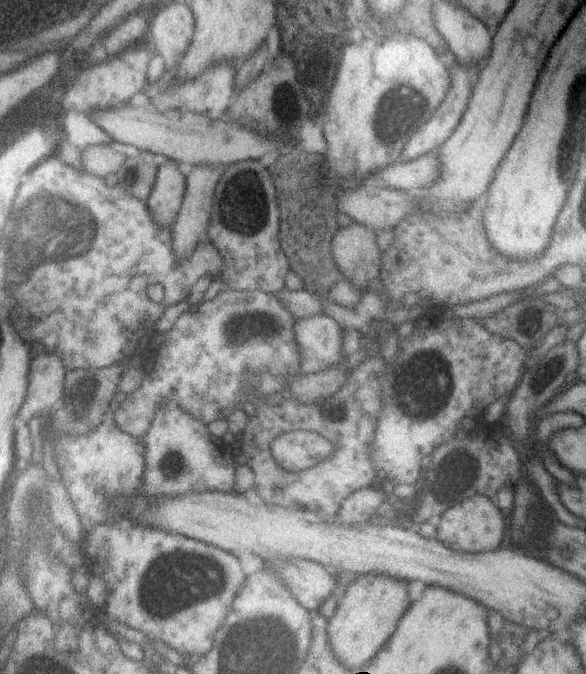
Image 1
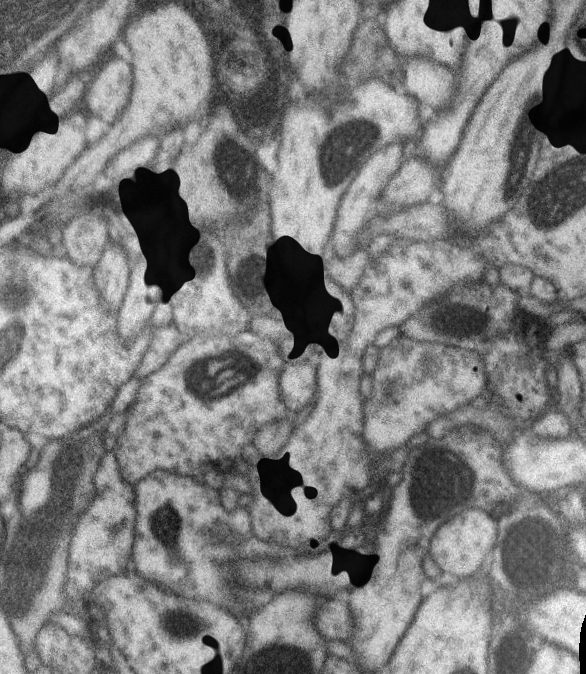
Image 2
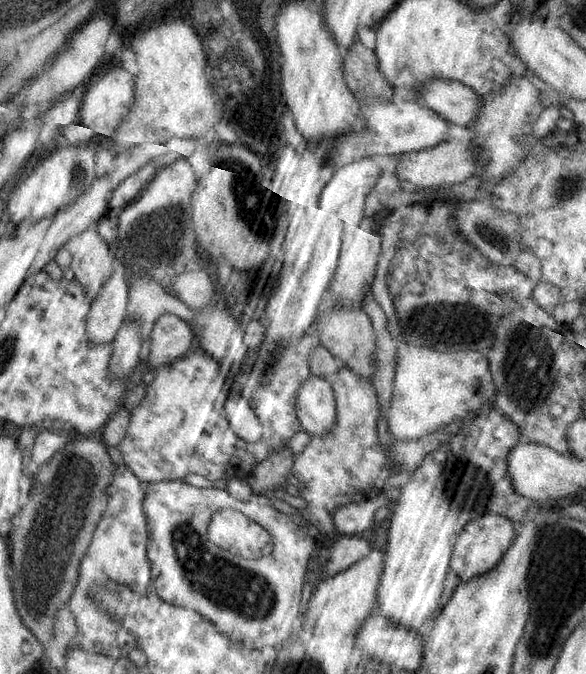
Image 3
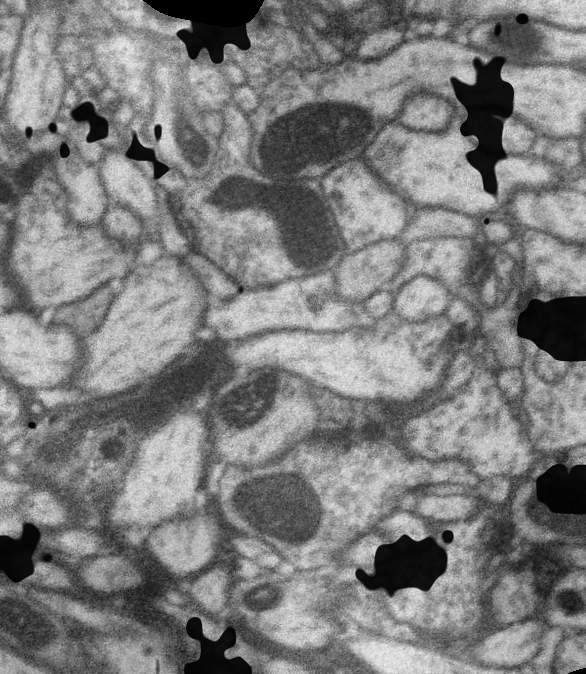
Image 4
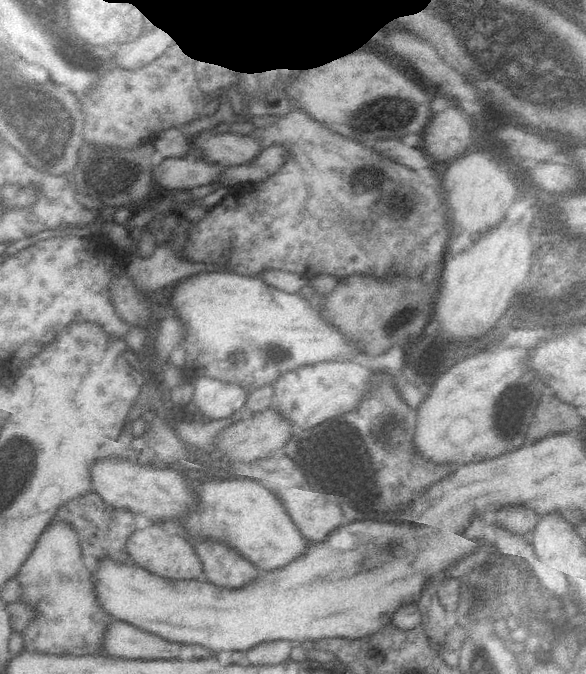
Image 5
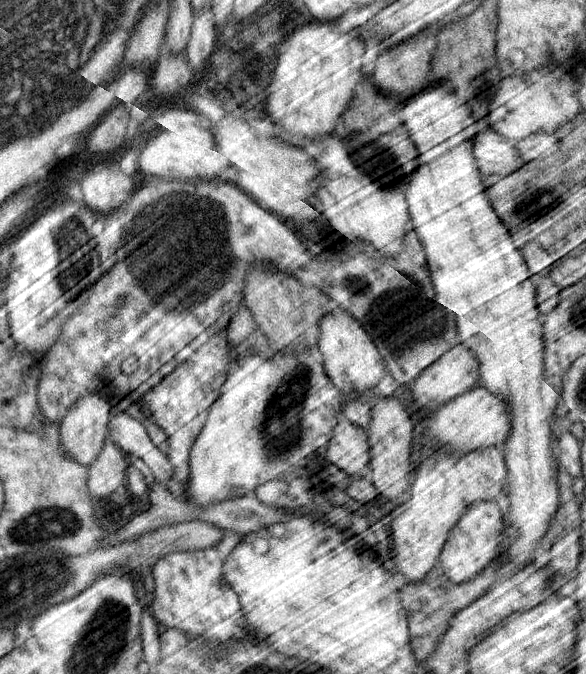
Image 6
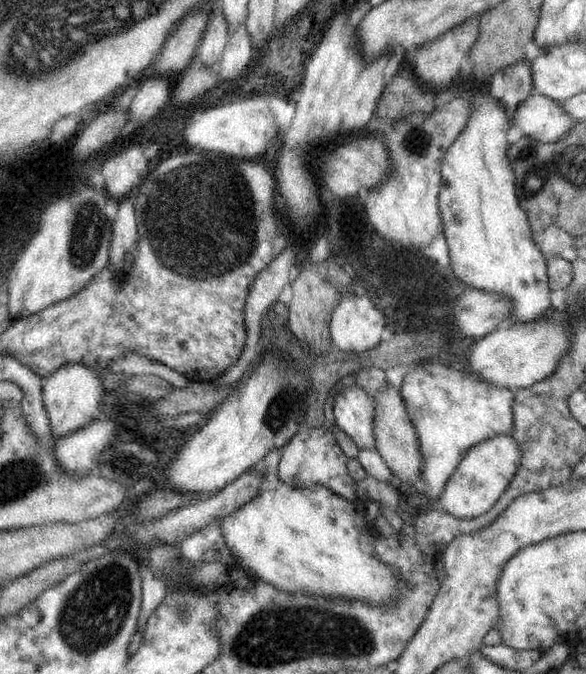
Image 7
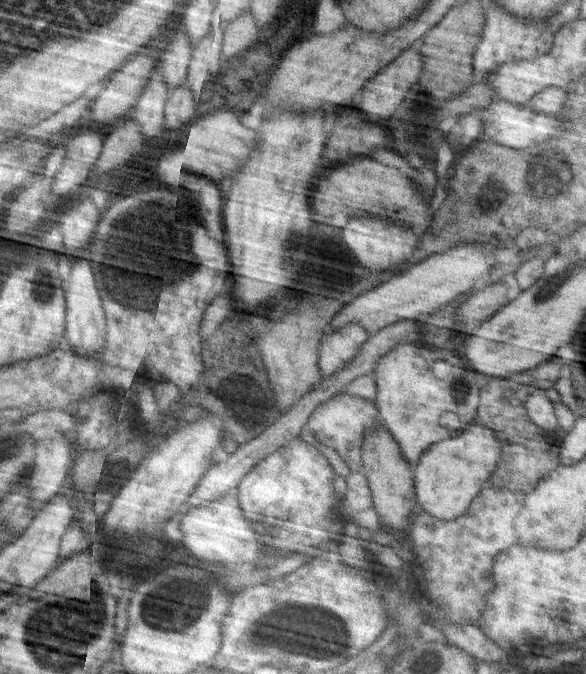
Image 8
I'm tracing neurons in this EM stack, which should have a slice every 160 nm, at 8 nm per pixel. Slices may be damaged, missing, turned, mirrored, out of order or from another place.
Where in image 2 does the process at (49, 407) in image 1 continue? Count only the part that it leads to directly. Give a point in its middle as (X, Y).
(12, 450)

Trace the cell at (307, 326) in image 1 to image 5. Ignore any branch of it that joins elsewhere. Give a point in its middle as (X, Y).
(213, 398)

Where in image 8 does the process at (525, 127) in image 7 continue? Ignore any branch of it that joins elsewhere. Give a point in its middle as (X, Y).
(517, 126)

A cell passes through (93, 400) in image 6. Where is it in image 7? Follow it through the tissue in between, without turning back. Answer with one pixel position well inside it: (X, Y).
(68, 393)

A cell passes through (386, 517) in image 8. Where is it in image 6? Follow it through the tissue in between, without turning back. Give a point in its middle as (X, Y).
(390, 435)

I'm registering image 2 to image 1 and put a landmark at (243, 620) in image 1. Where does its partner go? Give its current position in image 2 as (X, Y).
(244, 662)

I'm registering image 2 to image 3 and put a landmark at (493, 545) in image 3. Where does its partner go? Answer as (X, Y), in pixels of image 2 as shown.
(471, 537)

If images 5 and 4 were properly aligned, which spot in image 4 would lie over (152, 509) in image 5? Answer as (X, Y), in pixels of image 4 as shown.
(512, 175)

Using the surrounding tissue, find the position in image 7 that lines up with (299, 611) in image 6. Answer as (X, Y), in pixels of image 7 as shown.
(311, 566)

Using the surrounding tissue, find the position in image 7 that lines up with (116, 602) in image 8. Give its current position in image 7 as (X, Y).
(137, 598)

